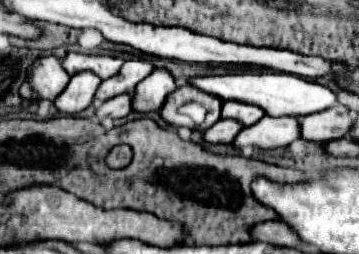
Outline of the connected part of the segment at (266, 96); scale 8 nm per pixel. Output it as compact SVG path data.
M268 72L268 74L222 74L222 76L194 76L188 78L188 84L208 92L212 96L218 96L222 100L238 100L246 104L256 104L264 108L266 114L270 116L308 116L322 112L326 108L332 108L338 98L336 94L318 82L294 76L294 74L284 74L284 72Z

